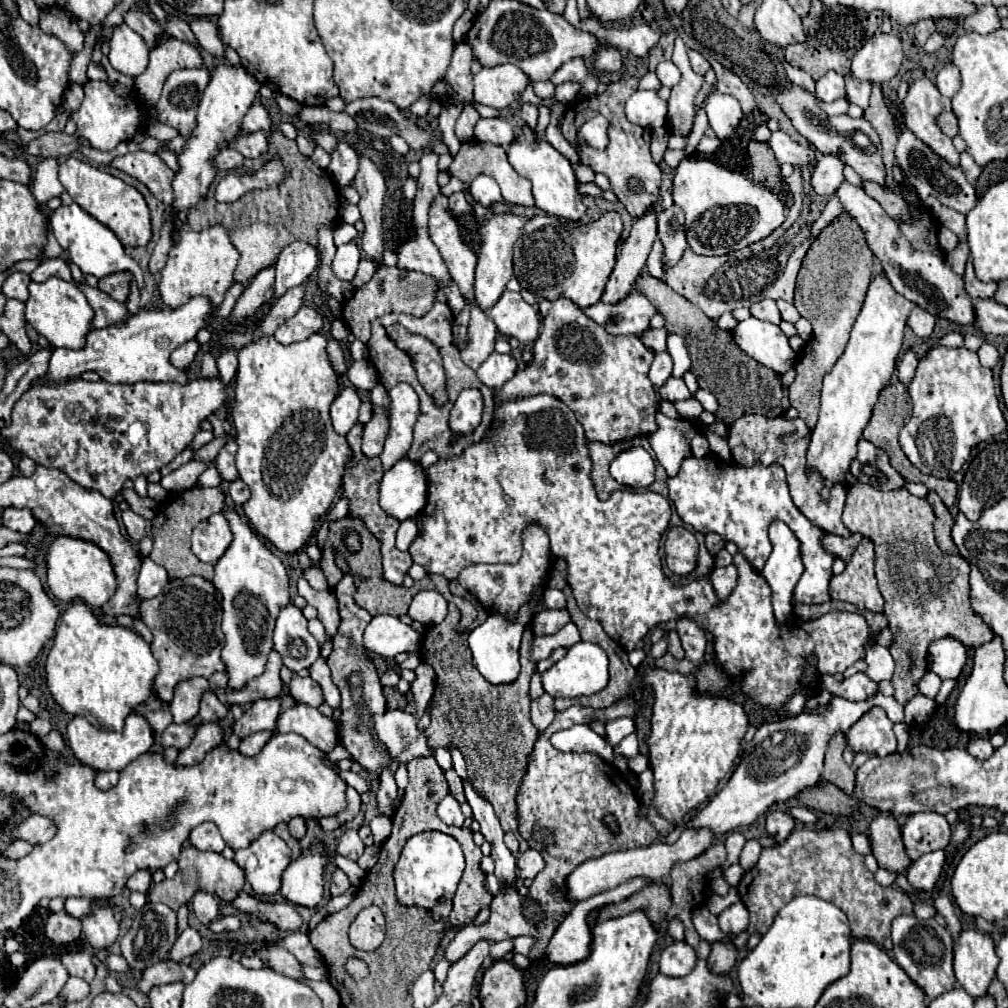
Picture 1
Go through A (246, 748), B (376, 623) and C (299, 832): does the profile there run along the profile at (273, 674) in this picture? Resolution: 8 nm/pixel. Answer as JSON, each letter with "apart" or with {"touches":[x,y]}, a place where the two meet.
{"A":"apart","B":"apart","C":"apart"}

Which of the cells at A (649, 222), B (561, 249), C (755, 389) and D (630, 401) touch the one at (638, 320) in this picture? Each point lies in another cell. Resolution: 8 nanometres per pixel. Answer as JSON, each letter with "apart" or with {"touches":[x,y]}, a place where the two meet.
{"A":{"touches":[616,301]},"B":{"touches":[591,305]},"C":{"touches":[647,299]},"D":{"touches":[605,328]}}

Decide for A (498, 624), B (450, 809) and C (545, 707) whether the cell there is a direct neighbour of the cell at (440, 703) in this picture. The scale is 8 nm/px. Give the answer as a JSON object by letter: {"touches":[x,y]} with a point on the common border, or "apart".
{"A":{"touches":[487,679]},"B":"apart","C":{"touches":[531,718]}}

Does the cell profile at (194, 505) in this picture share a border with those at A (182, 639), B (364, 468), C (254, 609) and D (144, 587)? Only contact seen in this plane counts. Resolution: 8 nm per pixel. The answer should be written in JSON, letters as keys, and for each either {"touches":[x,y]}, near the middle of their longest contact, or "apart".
{"A":{"touches":[191,575]},"B":"apart","C":{"touches":[214,572]},"D":{"touches":[160,565]}}

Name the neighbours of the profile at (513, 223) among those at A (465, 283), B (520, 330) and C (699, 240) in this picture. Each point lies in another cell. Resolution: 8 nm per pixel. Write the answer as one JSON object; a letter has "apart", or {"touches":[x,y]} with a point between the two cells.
{"A":{"touches":[474,275]},"B":{"touches":[496,301]},"C":"apart"}

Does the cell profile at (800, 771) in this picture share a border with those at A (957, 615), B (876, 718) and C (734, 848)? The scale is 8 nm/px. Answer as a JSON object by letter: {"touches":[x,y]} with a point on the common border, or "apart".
{"A":{"touches":[898,701]},"B":{"touches":[867,710]},"C":{"touches":[732,831]}}

